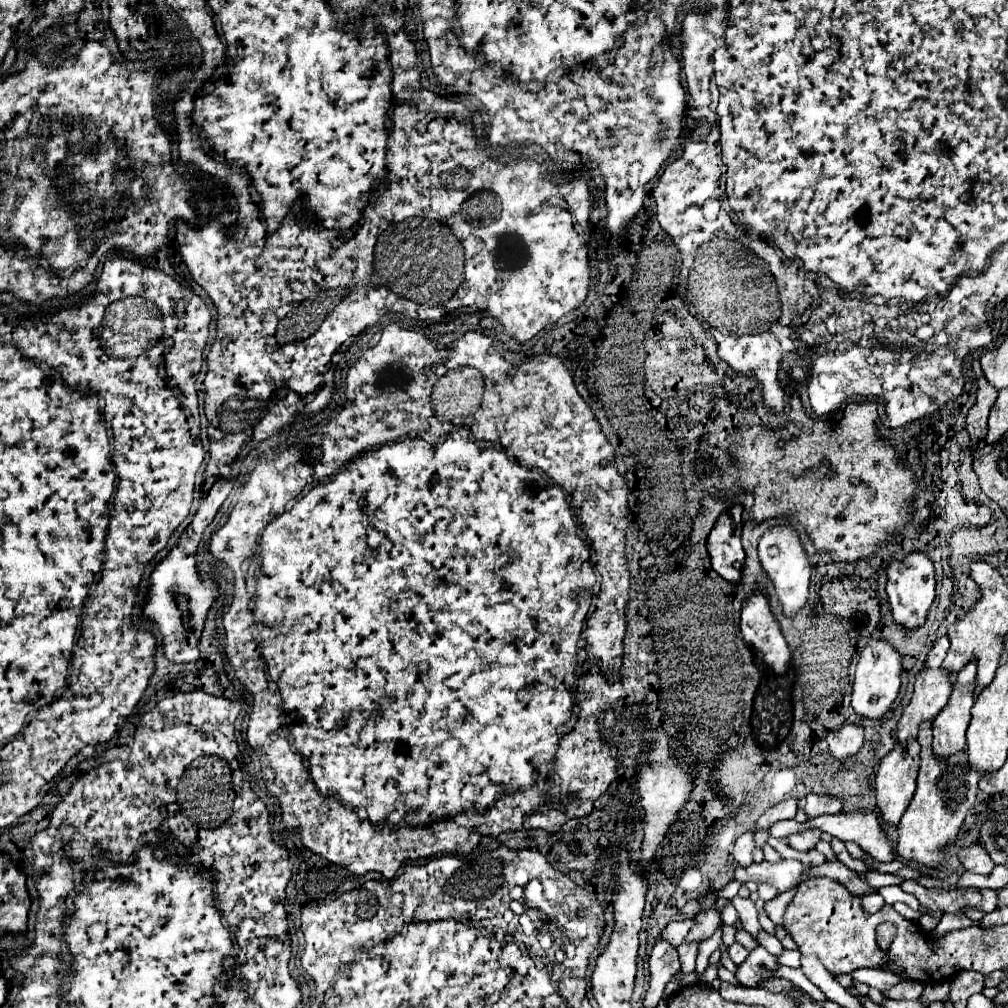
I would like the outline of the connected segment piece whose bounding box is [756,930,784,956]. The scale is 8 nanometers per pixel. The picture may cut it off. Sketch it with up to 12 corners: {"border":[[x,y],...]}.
{"border":[[766,930],[756,938],[770,954],[778,956],[784,948],[780,940]]}

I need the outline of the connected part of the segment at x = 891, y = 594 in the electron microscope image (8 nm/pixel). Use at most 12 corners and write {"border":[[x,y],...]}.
{"border":[[924,552],[890,560],[886,594],[894,622],[924,624],[934,564]]}

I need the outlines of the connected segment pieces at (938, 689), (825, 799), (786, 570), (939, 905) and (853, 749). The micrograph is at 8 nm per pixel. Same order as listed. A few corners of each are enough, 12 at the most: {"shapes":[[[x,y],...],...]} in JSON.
{"shapes":[[[948,636],[936,640],[898,720],[904,746],[924,720],[934,720],[952,692],[942,670]],[[808,794],[804,812],[810,818],[842,812],[842,800]],[[768,528],[758,556],[784,616],[808,600],[810,560],[796,528]],[[906,880],[902,890],[922,906],[950,914],[966,908],[992,912],[996,890],[924,888]],[[844,724],[828,732],[830,752],[848,758],[862,748],[864,728]]]}

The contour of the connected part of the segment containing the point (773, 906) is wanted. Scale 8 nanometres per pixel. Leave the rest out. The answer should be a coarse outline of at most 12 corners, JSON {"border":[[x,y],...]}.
{"border":[[796,890],[778,894],[766,902],[768,918],[782,924],[784,910],[792,902]]}

